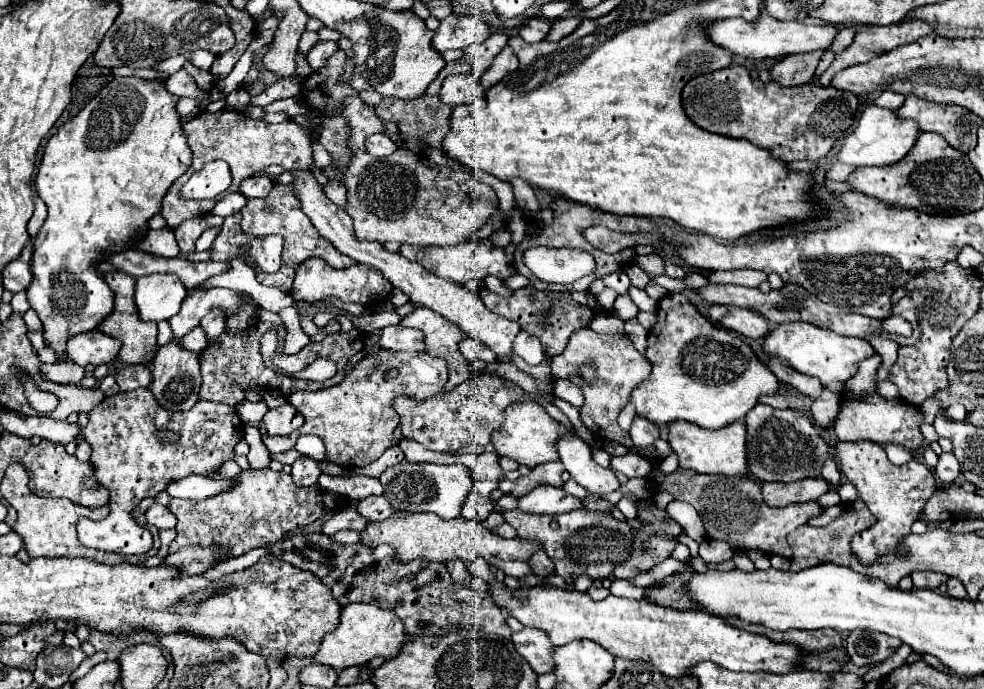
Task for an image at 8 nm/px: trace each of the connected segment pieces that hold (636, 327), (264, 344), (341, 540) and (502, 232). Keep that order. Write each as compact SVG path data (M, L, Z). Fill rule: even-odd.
M637 318L626 321L624 330L634 347L645 357L648 331L638 322Z
M269 330L261 336L261 356L263 356L263 362L271 368L271 370L277 370L277 366L271 362L273 354L277 350L277 332L275 330Z
M353 530L339 531L331 536L333 542L341 545L355 544L361 541L360 532Z
M504 227L496 232L494 232L490 237L491 242L495 246L506 247L512 241L512 233L509 228Z

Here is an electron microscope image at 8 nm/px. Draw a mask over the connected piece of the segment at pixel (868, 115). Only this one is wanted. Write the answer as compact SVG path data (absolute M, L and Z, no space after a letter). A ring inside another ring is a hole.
M875 104L867 106L859 118L859 126L855 132L845 140L841 152L837 154L839 162L853 164L853 166L889 166L905 158L905 154L917 142L921 130L917 130L917 122L907 118L899 118L895 112L887 108L879 108Z

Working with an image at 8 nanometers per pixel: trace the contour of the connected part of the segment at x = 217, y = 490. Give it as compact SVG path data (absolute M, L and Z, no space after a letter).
M189 476L185 480L177 480L171 482L167 492L171 498L183 498L183 500L205 500L211 496L221 494L223 490L235 486L237 478L219 478L219 480L211 480L207 476Z

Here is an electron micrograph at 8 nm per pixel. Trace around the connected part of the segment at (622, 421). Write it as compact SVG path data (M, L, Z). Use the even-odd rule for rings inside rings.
M629 402L619 414L617 420L618 424L623 430L628 432L630 430L635 415L635 407L631 402Z

